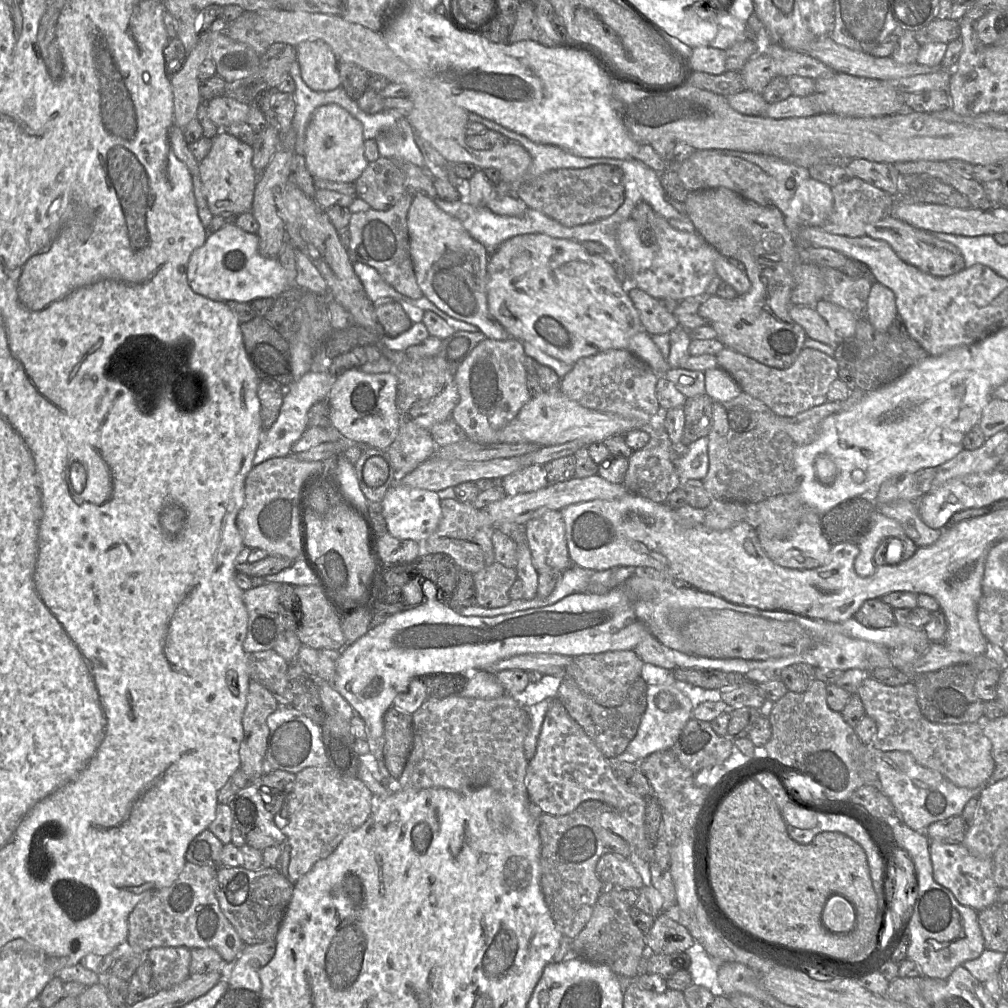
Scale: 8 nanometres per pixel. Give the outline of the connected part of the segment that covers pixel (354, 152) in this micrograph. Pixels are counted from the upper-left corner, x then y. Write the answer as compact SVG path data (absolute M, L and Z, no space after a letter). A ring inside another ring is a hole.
M337 104L318 107L312 114L305 133L305 161L313 177L335 182L354 183L369 161L364 155L361 122Z

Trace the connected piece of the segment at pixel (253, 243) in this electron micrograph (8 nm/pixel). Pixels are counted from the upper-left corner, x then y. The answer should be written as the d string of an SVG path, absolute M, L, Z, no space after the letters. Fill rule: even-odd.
M236 224L208 233L205 243L195 249L187 265L187 281L191 289L215 301L249 302L257 298L276 298L290 287L289 274L278 258L265 257L259 252L259 238L256 233L248 233Z

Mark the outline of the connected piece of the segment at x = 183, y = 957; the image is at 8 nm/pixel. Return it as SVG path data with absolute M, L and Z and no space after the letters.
M185 946L155 947L146 952L144 959L150 962L162 990L170 989L190 976L191 949Z

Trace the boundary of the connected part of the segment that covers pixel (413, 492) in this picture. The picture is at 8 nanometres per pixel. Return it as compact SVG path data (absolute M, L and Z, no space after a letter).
M393 485L381 502L388 533L396 538L414 540L423 545L436 531L442 519L441 501L436 491Z

